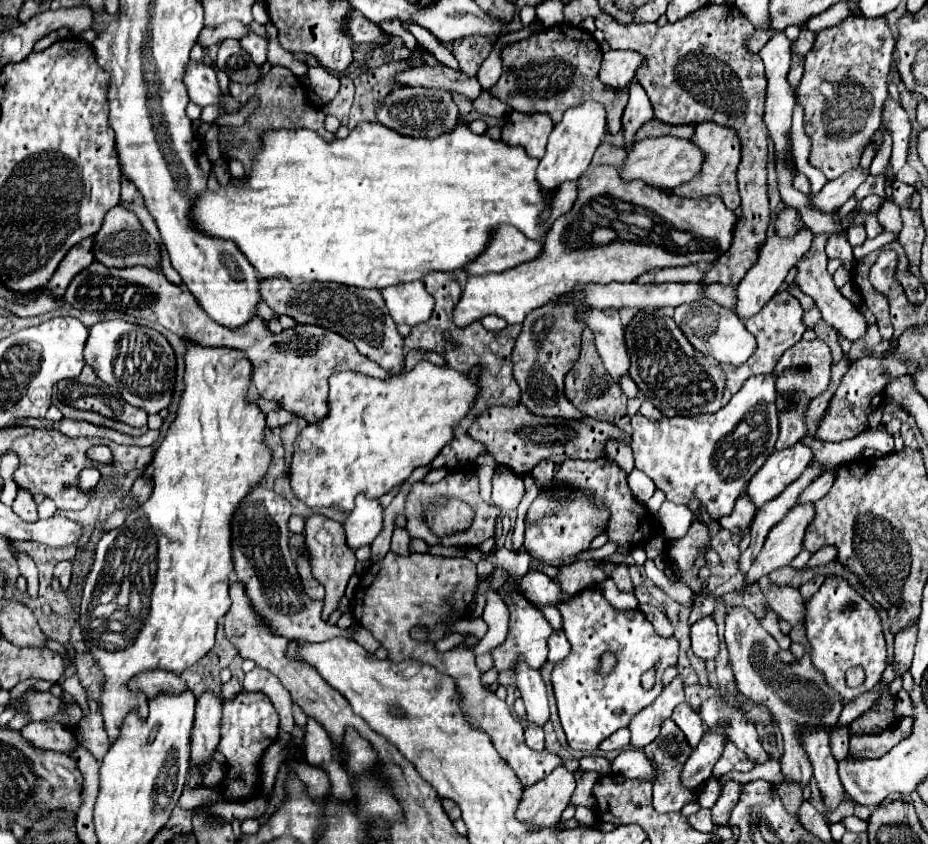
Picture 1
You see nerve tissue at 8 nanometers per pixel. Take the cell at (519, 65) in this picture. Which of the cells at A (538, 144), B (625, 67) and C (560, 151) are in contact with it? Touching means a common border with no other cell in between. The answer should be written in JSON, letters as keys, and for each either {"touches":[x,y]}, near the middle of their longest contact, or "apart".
{"A":{"touches":[536,111]},"B":{"touches":[605,83]},"C":{"touches":[585,101]}}

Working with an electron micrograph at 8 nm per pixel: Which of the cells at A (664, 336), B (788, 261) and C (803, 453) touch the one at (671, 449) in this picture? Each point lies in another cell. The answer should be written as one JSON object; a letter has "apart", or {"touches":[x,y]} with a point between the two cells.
{"A":{"touches":[693,415]},"B":"apart","C":{"touches":[759,469]}}

